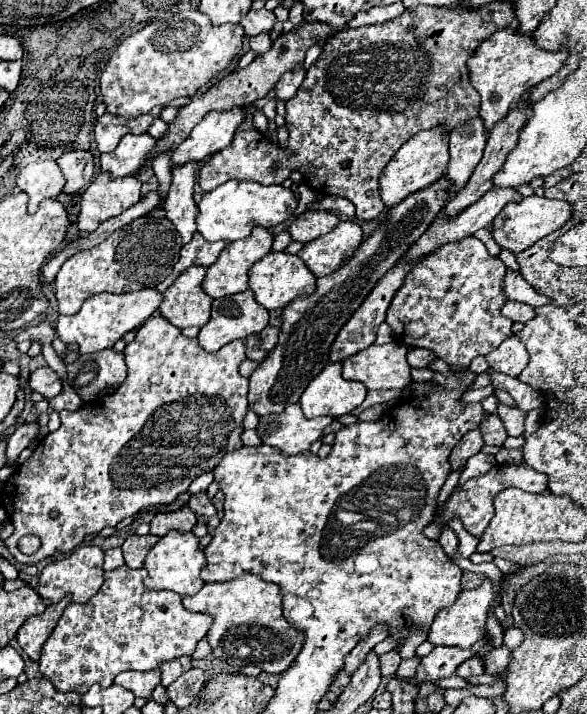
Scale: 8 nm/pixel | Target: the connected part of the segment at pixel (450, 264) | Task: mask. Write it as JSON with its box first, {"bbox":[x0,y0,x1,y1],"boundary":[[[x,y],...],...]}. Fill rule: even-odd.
{"bbox":[386,238,512,368],"boundary":[[[478,238],[458,240],[454,244],[444,244],[438,252],[426,256],[416,268],[406,276],[406,282],[396,292],[388,312],[386,322],[394,330],[398,342],[408,348],[426,348],[432,350],[438,358],[448,362],[452,368],[468,366],[476,356],[486,356],[496,350],[506,338],[512,336],[512,322],[500,314],[506,294],[502,292],[502,282],[506,276],[506,266],[500,258],[488,254],[486,246]]]}

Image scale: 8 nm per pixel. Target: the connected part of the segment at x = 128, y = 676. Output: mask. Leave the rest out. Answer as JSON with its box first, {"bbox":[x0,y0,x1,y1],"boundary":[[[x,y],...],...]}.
{"bbox":[114,670,160,698],"boundary":[[[128,670],[128,672],[122,672],[116,676],[114,680],[116,684],[128,688],[134,692],[134,696],[140,696],[140,698],[150,698],[152,696],[152,690],[154,686],[160,684],[160,670],[148,670],[148,672],[134,672],[134,670]]]}

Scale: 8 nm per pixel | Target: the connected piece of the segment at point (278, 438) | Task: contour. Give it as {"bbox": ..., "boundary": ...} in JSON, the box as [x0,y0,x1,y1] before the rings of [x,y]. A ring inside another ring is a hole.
{"bbox":[256,404,328,456],"boundary":[[[288,404],[282,414],[260,416],[256,434],[262,444],[278,448],[284,456],[294,456],[306,452],[312,442],[316,442],[322,430],[328,426],[328,416],[308,420],[300,404]]]}

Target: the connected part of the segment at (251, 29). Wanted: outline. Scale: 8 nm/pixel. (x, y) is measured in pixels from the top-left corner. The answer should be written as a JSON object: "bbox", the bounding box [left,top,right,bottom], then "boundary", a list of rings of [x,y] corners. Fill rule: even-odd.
{"bbox":[242,8,276,36],"boundary":[[[260,8],[260,10],[250,10],[242,20],[242,28],[244,28],[244,34],[246,36],[256,36],[260,32],[270,32],[272,26],[276,22],[276,16],[272,12],[268,12],[266,8]]]}

